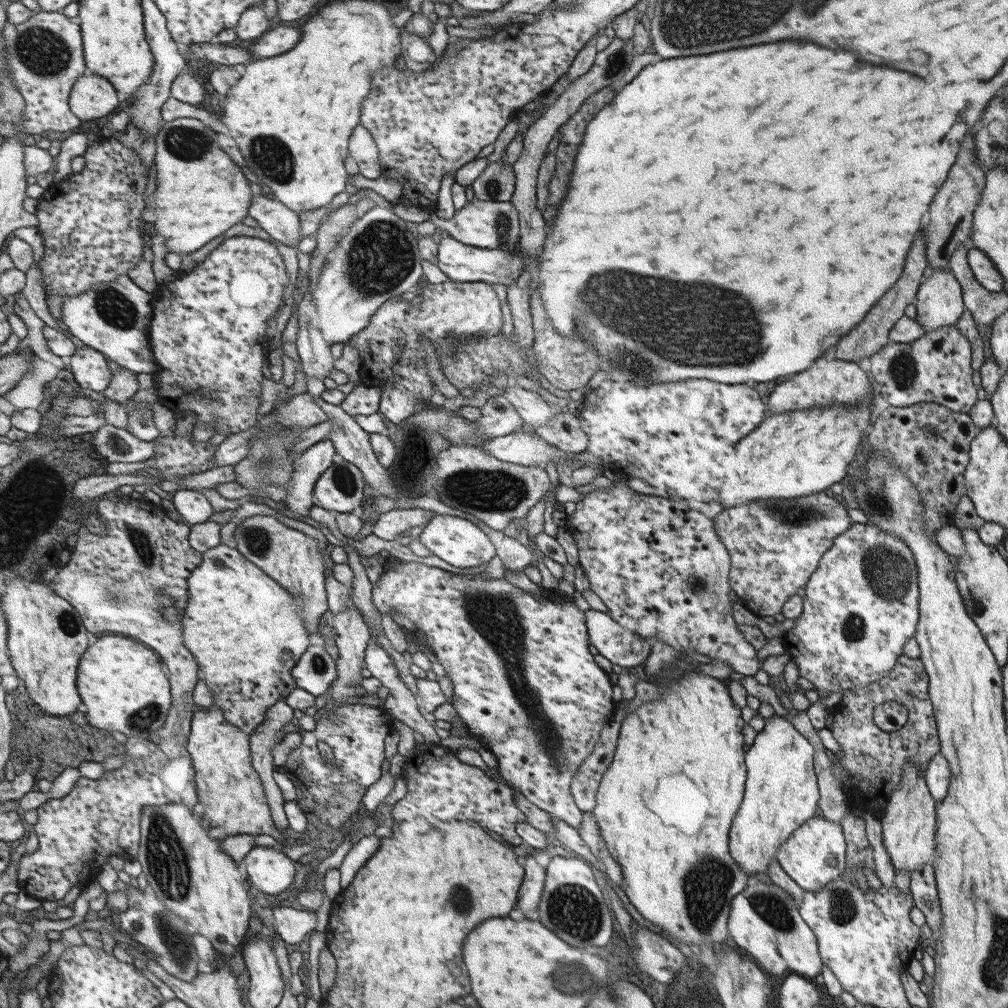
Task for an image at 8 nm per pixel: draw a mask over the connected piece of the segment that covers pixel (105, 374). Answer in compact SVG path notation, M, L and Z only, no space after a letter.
M94 347L79 348L71 357L71 372L86 389L104 394L110 388L115 374L106 354Z

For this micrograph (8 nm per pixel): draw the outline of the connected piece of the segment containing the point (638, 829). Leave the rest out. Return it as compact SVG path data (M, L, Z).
M688 671L683 674L680 680L672 682L668 686L662 686L662 688L658 687L658 691L660 699L642 703L642 706L628 710L621 722L614 759L600 783L593 813L598 821L599 832L608 852L622 869L623 879L620 888L626 893L628 902L634 906L636 911L638 910L648 922L665 929L665 935L662 936L666 939L678 940L678 942L684 942L687 945L695 944L699 947L702 944L708 944L710 947L714 944L726 944L729 929L726 928L726 924L729 924L728 920L731 916L732 898L740 895L746 889L746 882L748 882L747 874L736 864L729 853L728 846L730 827L742 804L747 779L747 768L744 766L744 736L742 736L744 722L740 716L741 708L734 706L734 702L728 696L726 686L720 680L711 678L709 672L704 674Z

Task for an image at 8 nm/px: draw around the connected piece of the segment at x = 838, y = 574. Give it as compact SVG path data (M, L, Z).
M873 524L850 525L850 534L842 533L842 538L838 538L838 546L826 554L826 562L822 562L822 570L810 578L810 586L806 586L806 597L803 598L803 611L798 619L795 619L796 626L785 633L782 638L785 643L785 651L790 654L792 660L798 664L806 680L814 685L817 693L844 693L854 687L866 687L870 683L876 683L886 677L898 664L898 658L902 656L902 649L908 638L912 638L917 633L918 628L918 572L914 564L913 551L904 541L897 536L888 534L881 527Z

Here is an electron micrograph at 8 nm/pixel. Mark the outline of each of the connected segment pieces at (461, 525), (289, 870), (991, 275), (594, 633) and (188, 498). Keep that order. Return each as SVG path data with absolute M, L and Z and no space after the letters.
M436 515L430 519L417 538L428 550L432 551L434 556L438 556L444 562L458 568L480 566L480 564L488 562L490 558L494 558L494 554L496 554L496 548L492 546L490 538L478 526L474 526L472 521L461 517Z
M264 846L252 848L245 857L251 884L268 897L282 894L294 884L298 872L296 861L281 849Z
M976 247L967 252L967 261L972 275L976 280L990 292L1000 292L1004 288L1004 279L998 271L996 264L989 258L985 251L978 250Z
M588 609L586 626L589 627L590 642L612 664L632 668L649 658L651 640L626 631L626 628L608 614Z
M181 489L175 493L174 503L184 521L190 525L208 522L214 516L214 505L203 491Z

